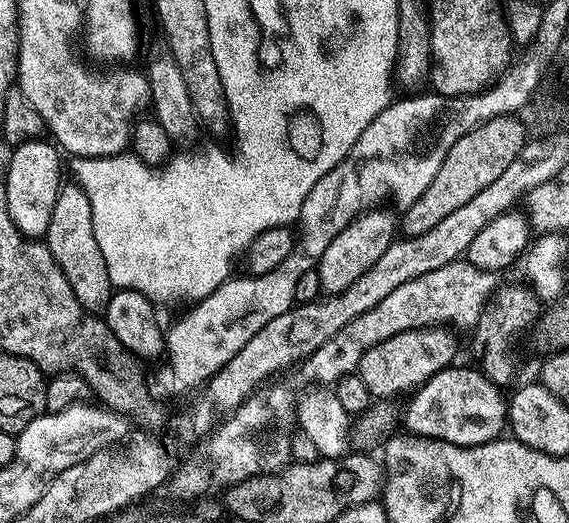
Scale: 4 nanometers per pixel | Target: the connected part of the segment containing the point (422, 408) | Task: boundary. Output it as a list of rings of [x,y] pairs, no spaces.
[[[452,365],[438,371],[410,396],[411,404],[405,411],[406,430],[427,439],[449,441],[462,447],[489,443],[504,434],[508,426],[506,394],[502,395],[500,384],[495,383],[482,371],[471,367]]]

